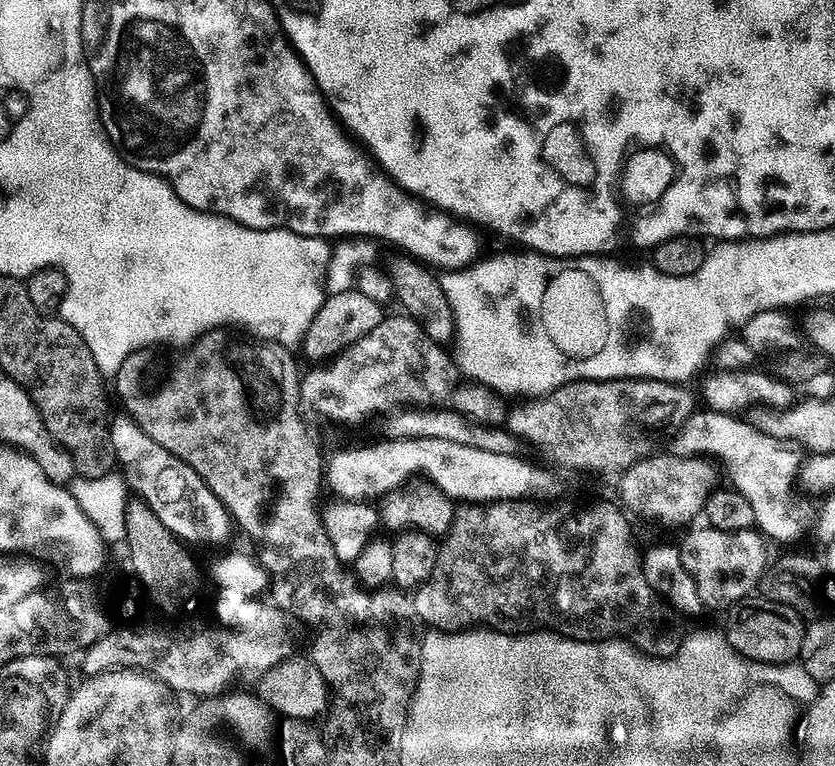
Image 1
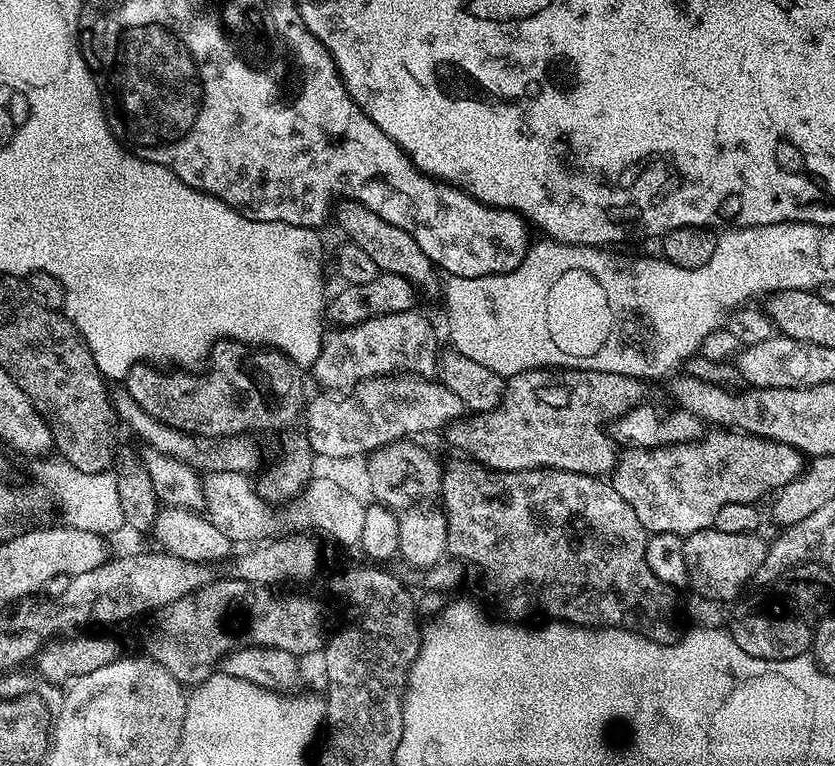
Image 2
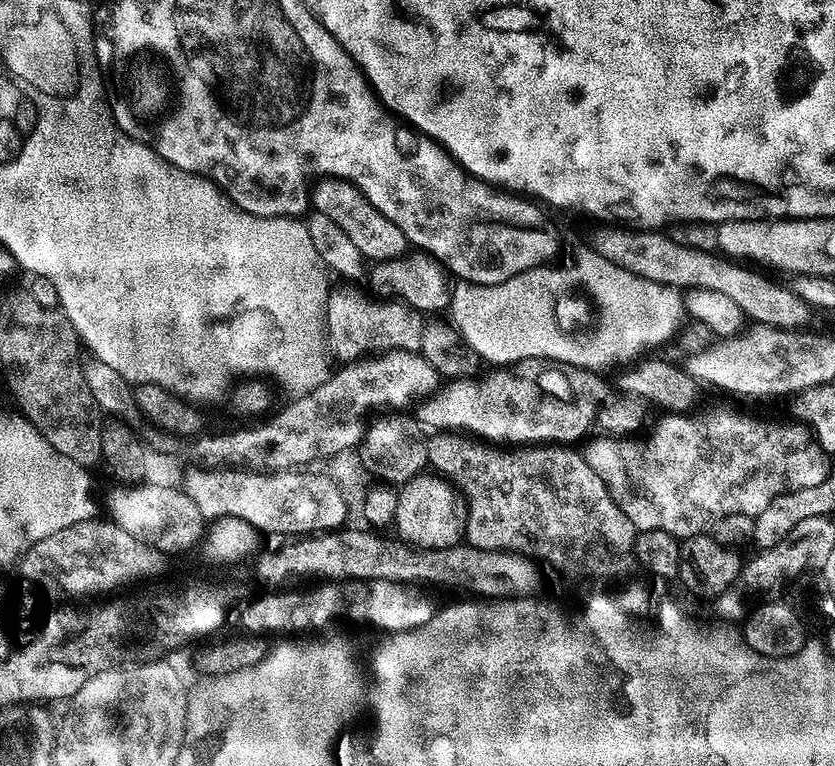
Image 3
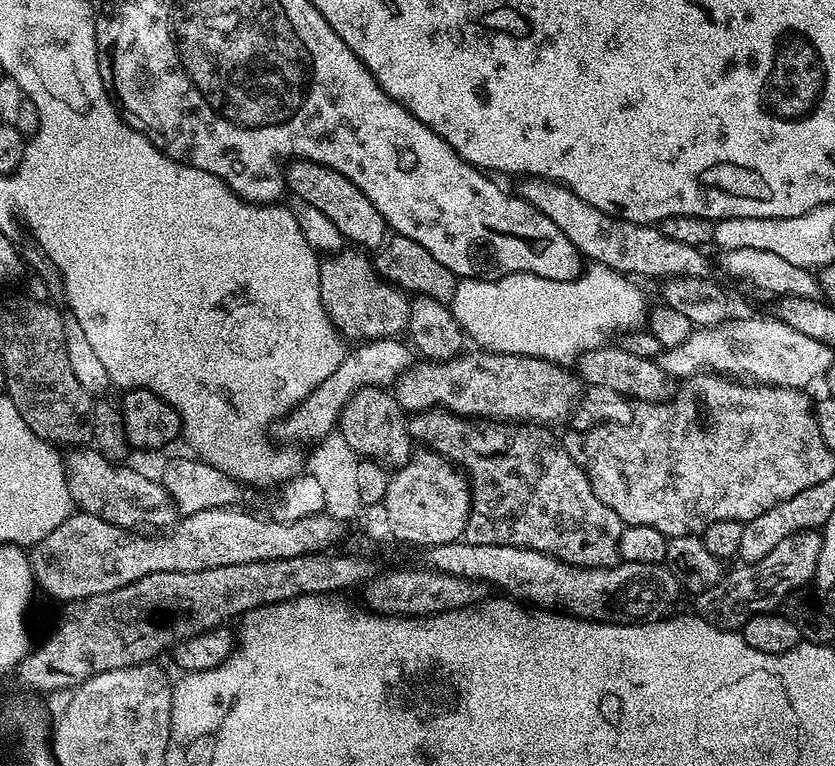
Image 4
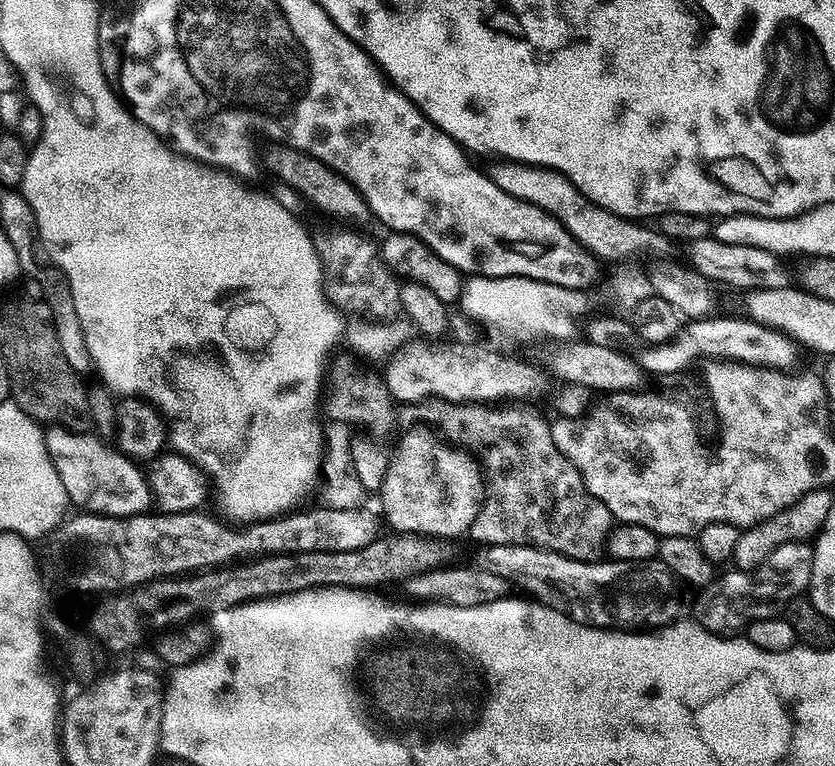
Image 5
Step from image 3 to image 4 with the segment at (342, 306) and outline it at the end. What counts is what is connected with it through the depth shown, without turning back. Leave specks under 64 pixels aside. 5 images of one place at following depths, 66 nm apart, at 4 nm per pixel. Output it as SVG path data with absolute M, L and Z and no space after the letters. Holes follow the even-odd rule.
M348 256L334 264L321 263L319 294L328 317L341 333L364 336L360 338L392 338L408 327L409 299L380 276L373 261L371 264L366 258Z

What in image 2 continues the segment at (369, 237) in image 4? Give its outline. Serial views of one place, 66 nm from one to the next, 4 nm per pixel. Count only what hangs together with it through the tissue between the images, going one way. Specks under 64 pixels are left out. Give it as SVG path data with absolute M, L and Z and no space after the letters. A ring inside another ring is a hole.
M343 199L335 209L334 220L348 234L347 239L360 249L364 250L375 264L379 271L397 273L404 276L417 286L423 294L436 292L442 288L442 280L439 280L438 269L428 255L421 250L418 242L414 241L412 235L407 234L401 227L394 226L393 223L386 222L380 215L374 214L366 205L358 203L354 199Z

